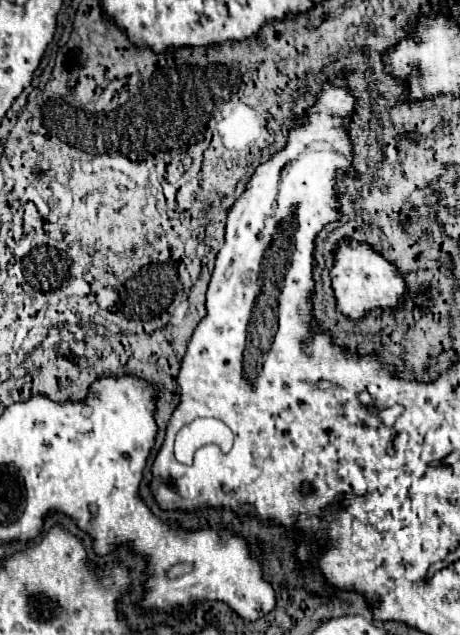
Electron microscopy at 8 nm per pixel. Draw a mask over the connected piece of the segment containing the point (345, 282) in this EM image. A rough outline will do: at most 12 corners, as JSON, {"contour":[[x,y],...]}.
{"contour":[[339,242],[337,310],[359,320],[397,306],[403,276],[367,244]]}

